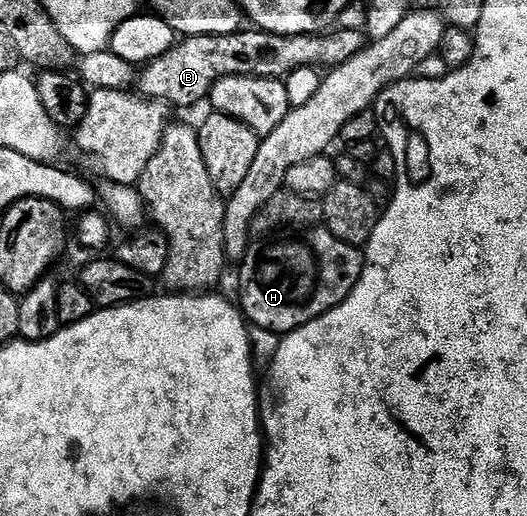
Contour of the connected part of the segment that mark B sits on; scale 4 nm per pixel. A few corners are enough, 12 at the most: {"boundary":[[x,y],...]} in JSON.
{"boundary":[[365,29],[191,34],[149,63],[137,93],[206,102],[225,78],[333,68]]}

